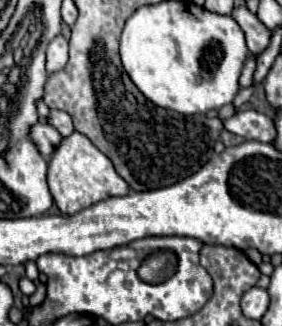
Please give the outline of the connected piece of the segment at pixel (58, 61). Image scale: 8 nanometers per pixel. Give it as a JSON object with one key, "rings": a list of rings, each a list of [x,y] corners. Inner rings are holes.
{"rings":[[[58,35],[46,51],[46,69],[48,73],[60,71],[68,61],[68,39],[64,35]]]}

